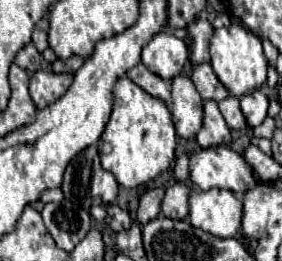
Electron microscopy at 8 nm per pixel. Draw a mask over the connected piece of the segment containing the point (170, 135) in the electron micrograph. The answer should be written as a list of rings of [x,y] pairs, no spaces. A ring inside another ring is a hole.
[[[129,77],[117,79],[113,99],[111,119],[99,139],[99,157],[103,169],[113,173],[119,185],[133,189],[169,169],[175,159],[177,133],[167,105],[145,93]]]

